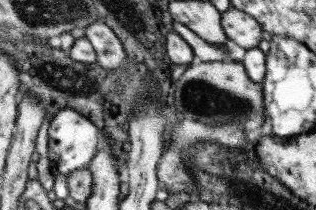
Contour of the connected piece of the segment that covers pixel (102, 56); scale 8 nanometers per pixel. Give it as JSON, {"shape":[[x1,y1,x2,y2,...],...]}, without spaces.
{"shape":[[99,20,83,27,84,38,88,40,95,52,95,61,105,70,120,68,127,58,120,40,115,34]]}

